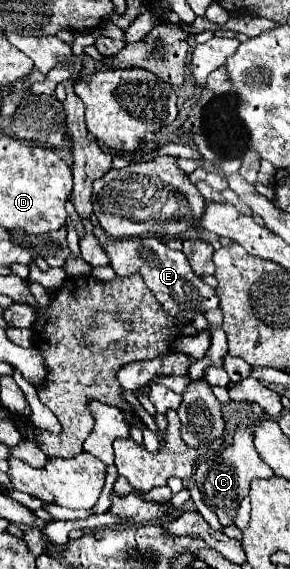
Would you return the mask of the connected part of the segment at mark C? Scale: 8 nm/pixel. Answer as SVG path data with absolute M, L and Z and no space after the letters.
M239 425L233 435L231 447L227 447L217 459L201 461L197 465L195 481L197 481L197 487L201 489L203 503L217 515L221 525L231 525L237 517L239 503L249 495L251 481L259 477L267 477L267 475L273 475L273 471L269 469L269 465L265 465L265 461L261 461L259 453L255 451L253 431L247 425Z

